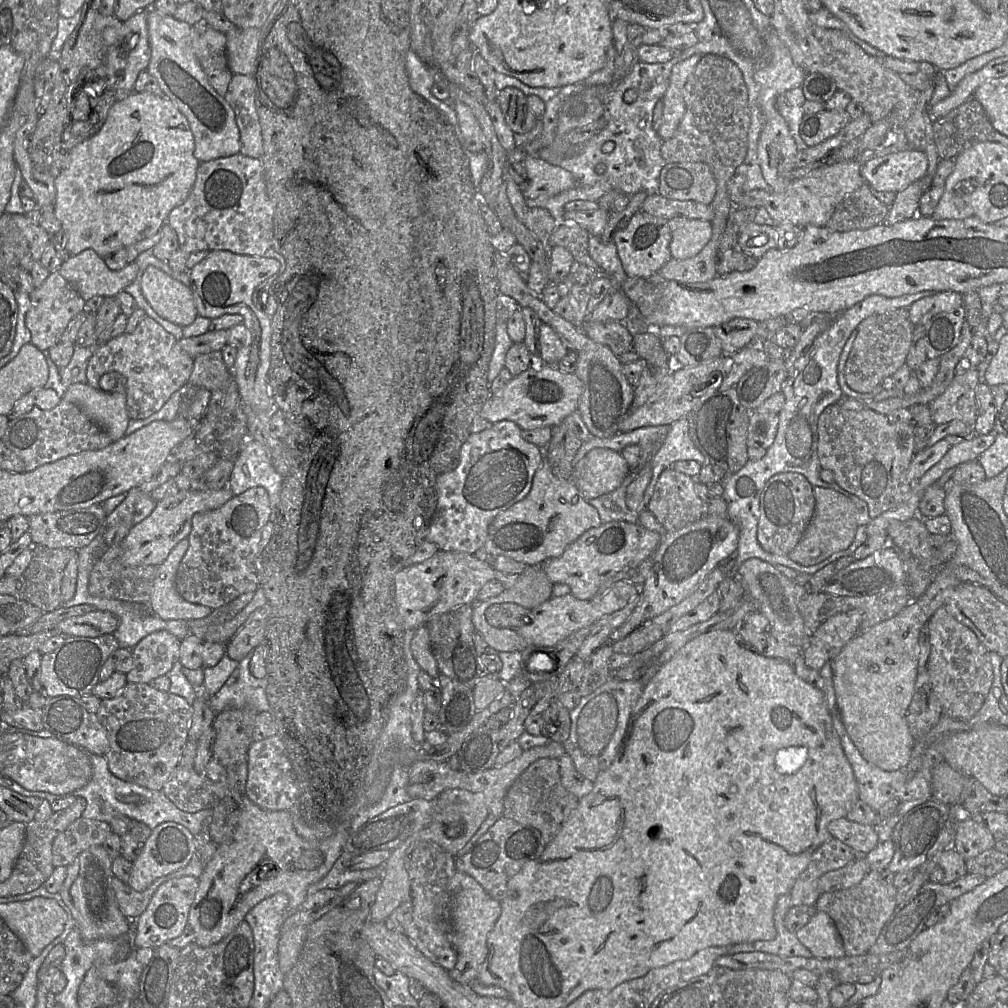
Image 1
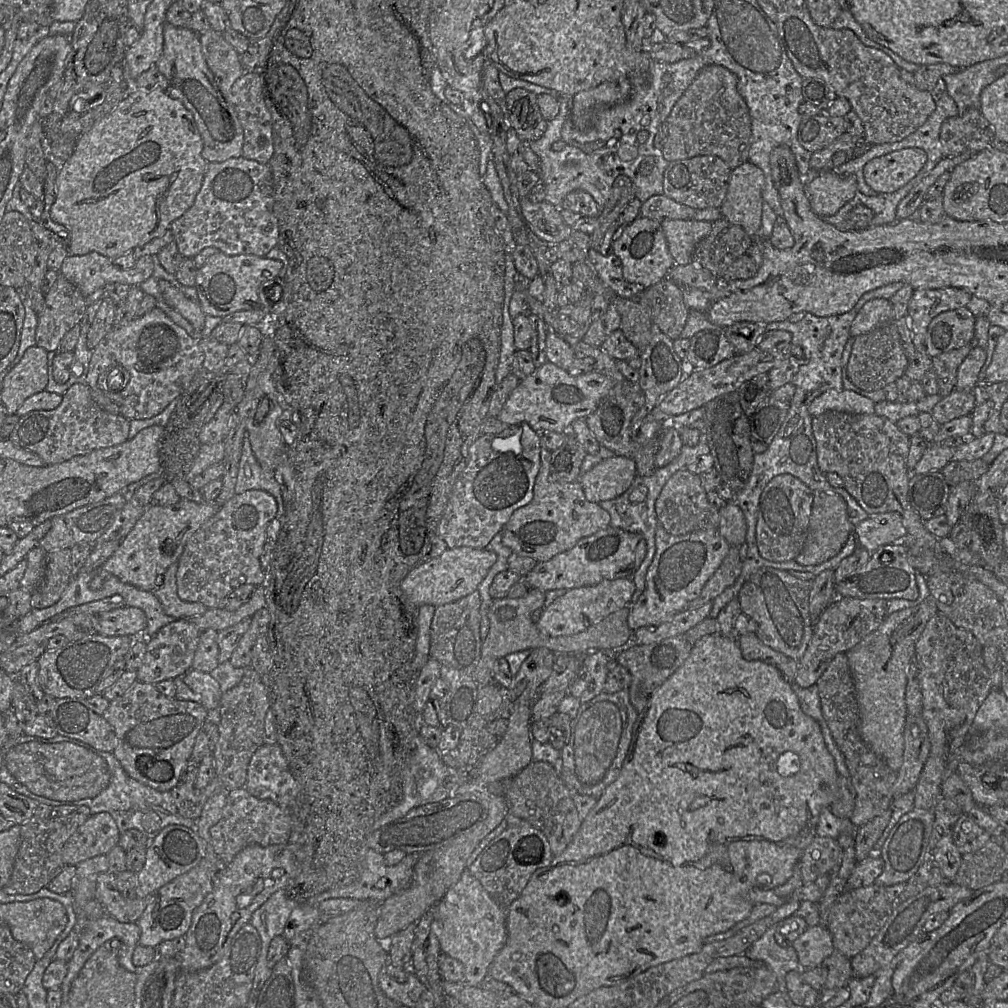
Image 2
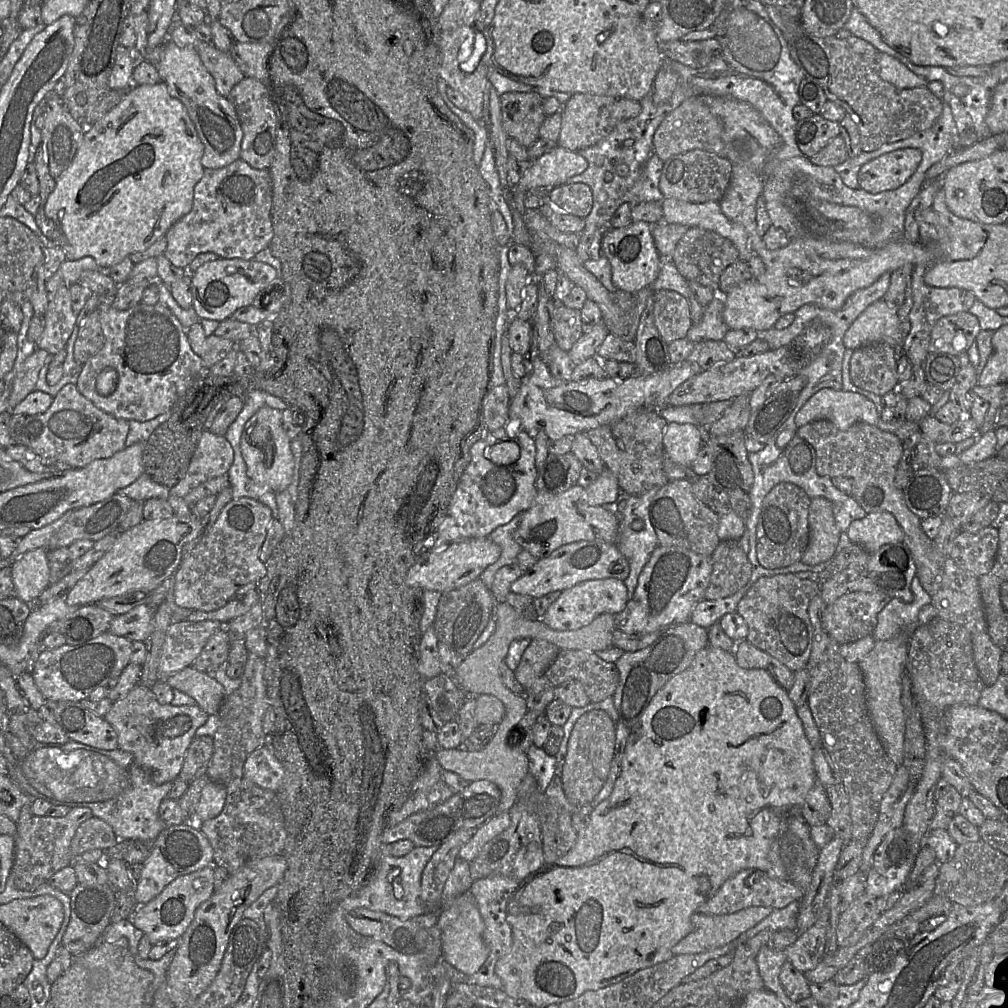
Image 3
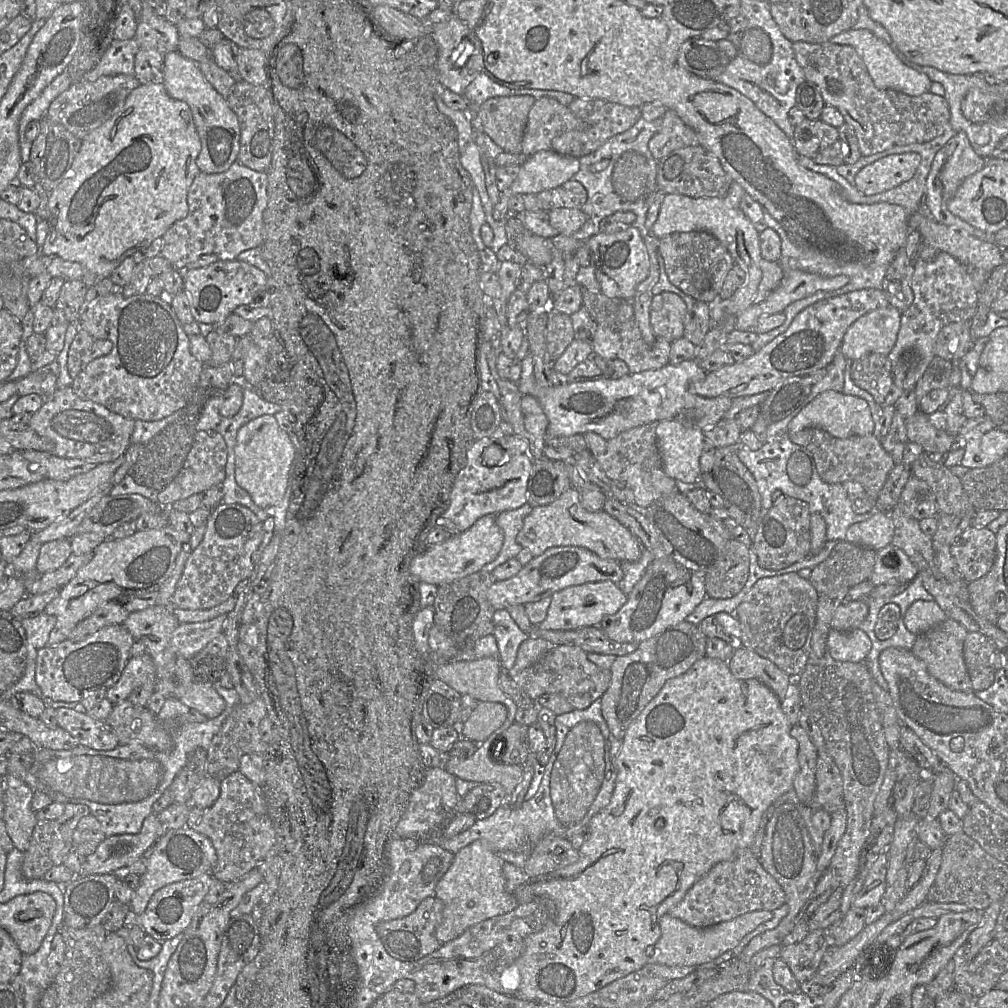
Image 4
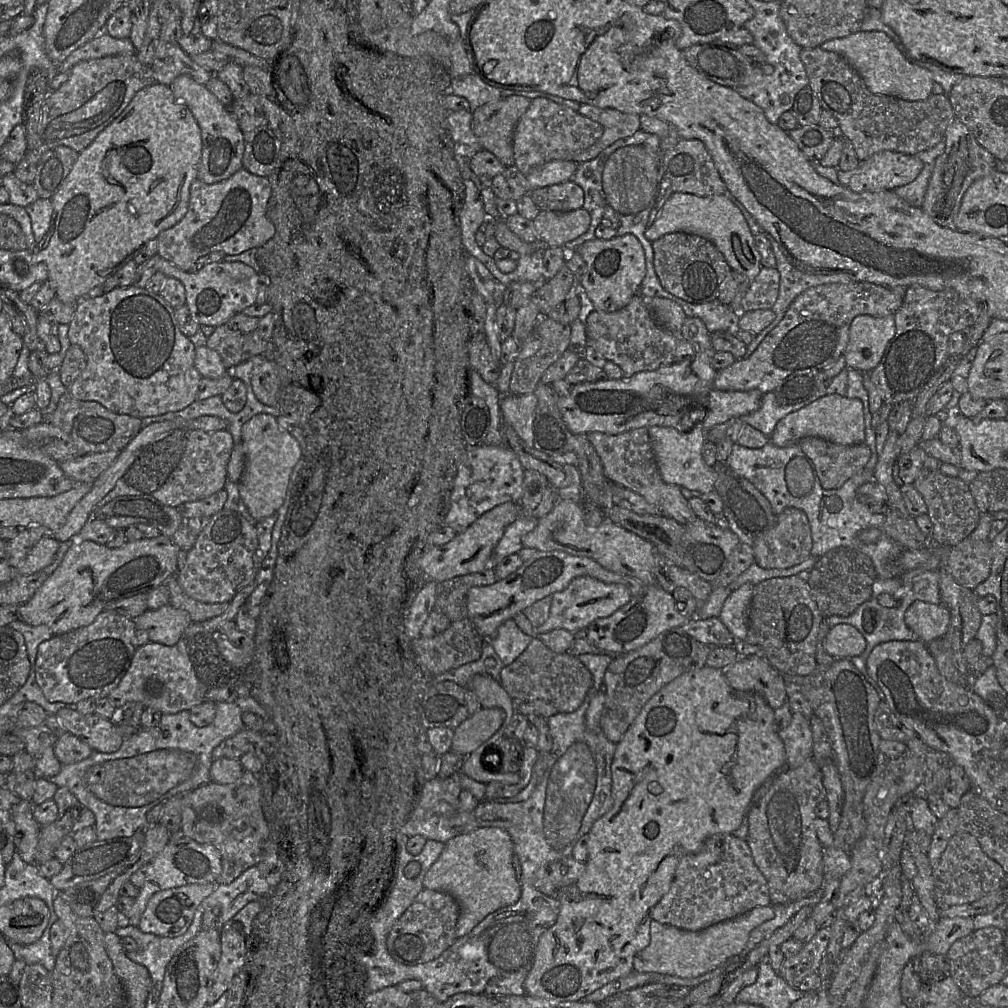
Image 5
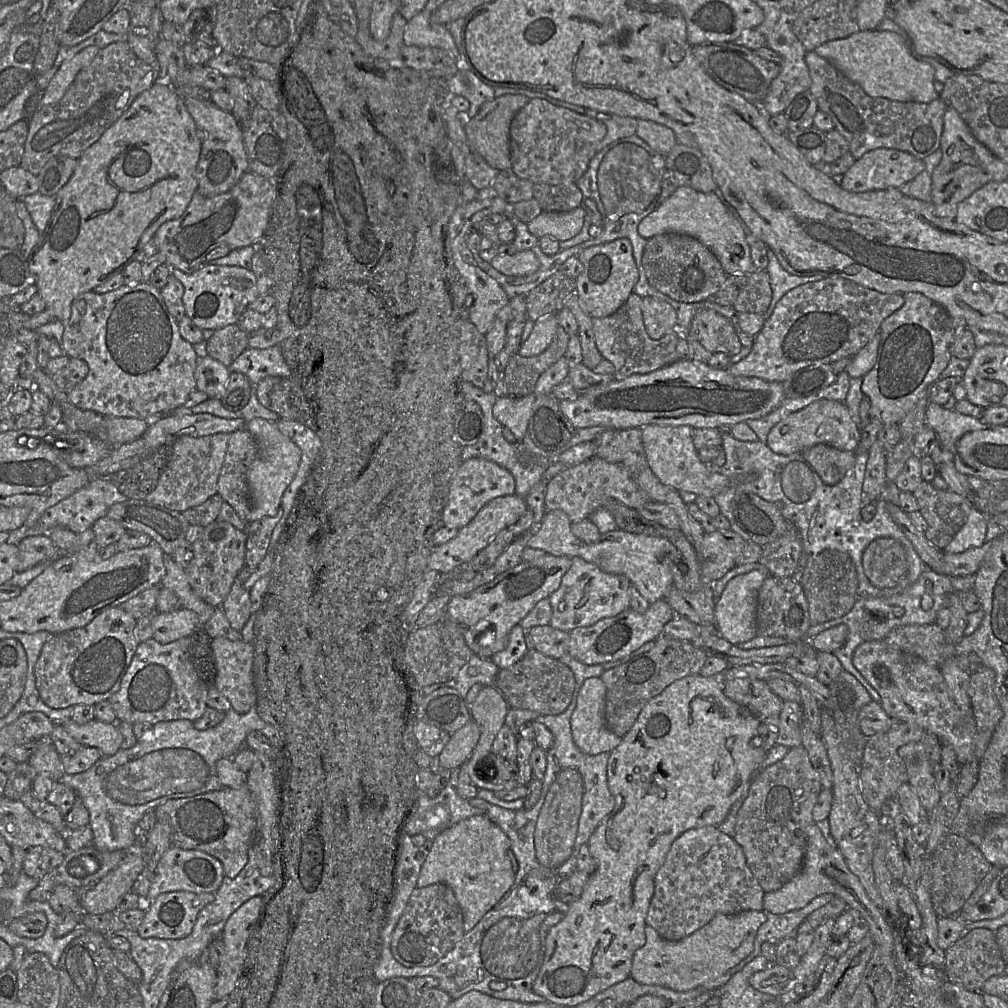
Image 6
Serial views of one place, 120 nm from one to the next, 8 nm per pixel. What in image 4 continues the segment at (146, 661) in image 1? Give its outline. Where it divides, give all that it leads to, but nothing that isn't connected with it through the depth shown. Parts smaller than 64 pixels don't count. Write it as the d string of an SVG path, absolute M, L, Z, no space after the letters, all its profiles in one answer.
M227 614L208 621L180 623L173 632L171 645L177 656L191 660L220 633Z

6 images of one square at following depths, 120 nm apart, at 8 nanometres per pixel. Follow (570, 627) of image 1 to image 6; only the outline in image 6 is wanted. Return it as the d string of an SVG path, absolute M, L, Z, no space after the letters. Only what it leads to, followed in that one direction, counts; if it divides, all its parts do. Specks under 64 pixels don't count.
M580 557L571 559L571 567L562 577L559 588L548 597L552 608L551 627L570 632L630 608L630 580L626 576L603 572Z

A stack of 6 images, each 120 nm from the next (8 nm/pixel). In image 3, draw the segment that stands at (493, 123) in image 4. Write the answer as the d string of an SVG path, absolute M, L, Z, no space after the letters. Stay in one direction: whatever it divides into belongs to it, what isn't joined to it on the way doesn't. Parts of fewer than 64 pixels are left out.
M506 92L500 95L502 127L509 139L528 148L539 139L539 130L545 119L543 98L535 92Z

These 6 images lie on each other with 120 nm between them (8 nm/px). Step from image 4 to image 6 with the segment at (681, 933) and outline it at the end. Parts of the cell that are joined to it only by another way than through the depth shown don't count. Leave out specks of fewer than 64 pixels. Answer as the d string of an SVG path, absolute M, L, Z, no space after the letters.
M747 910L736 914L716 914L711 921L689 936L671 941L645 926L645 944L634 952L630 977L646 985L659 985L688 991L717 979L745 959L754 948L759 927L766 922L763 911Z

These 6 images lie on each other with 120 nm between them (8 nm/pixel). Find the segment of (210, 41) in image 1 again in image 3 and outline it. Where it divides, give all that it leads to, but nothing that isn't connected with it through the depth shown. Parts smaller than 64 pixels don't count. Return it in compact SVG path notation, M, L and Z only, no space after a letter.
M198 41L194 47L213 77L217 92L223 97L228 97L232 88L245 76L230 52L220 51L212 42Z

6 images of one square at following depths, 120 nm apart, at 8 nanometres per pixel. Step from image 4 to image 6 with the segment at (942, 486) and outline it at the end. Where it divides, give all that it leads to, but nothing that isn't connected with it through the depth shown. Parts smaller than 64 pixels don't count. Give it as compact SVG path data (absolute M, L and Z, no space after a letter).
M922 481L913 492L919 511L928 523L926 538L943 550L964 525L973 506L971 497L941 490L931 482Z

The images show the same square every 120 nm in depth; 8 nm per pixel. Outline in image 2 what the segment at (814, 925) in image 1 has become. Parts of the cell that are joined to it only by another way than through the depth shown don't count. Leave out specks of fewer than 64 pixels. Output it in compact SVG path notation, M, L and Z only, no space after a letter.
M822 924L808 926L792 942L791 946L797 952L799 967L801 969L811 969L821 966L824 959L830 956L835 950L832 934Z

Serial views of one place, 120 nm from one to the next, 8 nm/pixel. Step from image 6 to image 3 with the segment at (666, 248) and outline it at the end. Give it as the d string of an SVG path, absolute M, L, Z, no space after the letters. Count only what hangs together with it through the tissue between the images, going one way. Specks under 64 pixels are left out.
M697 227L688 229L677 243L671 258L680 275L687 281L696 281L717 292L722 273L738 260L739 252L731 240L714 231Z

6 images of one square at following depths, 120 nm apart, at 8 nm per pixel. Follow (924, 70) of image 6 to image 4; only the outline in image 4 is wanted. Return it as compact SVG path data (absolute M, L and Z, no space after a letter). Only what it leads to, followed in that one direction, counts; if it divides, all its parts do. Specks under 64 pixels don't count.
M849 29L833 36L831 43L852 46L864 61L868 73L878 89L892 89L909 96L919 96L930 90L932 80L924 73L905 65L882 39L866 29Z

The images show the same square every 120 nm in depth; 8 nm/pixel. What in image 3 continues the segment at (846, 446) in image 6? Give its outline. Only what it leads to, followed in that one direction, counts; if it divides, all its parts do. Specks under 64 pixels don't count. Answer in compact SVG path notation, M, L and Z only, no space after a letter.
M823 388L812 395L795 417L799 428L816 420L829 420L846 431L857 422L877 426L875 404L865 396L844 390Z

